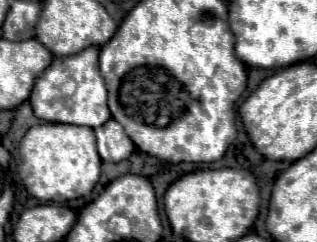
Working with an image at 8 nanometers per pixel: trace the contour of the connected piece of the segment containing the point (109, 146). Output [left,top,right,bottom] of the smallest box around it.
[94,119,134,161]

